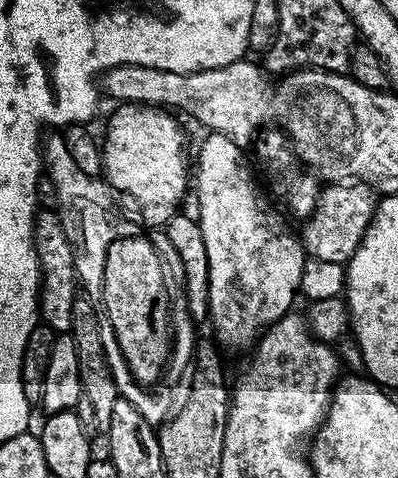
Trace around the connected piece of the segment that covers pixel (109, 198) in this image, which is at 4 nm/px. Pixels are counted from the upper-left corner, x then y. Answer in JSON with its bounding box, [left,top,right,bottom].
[42,133,139,310]

